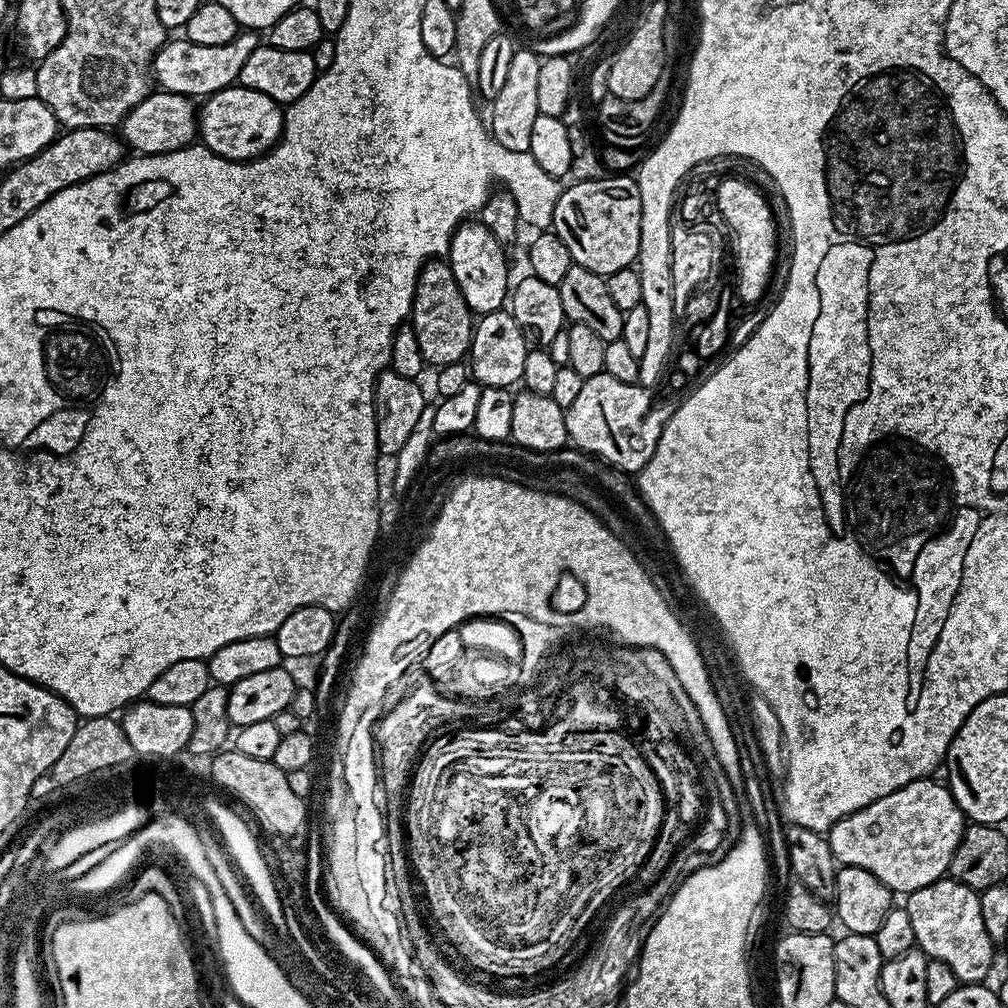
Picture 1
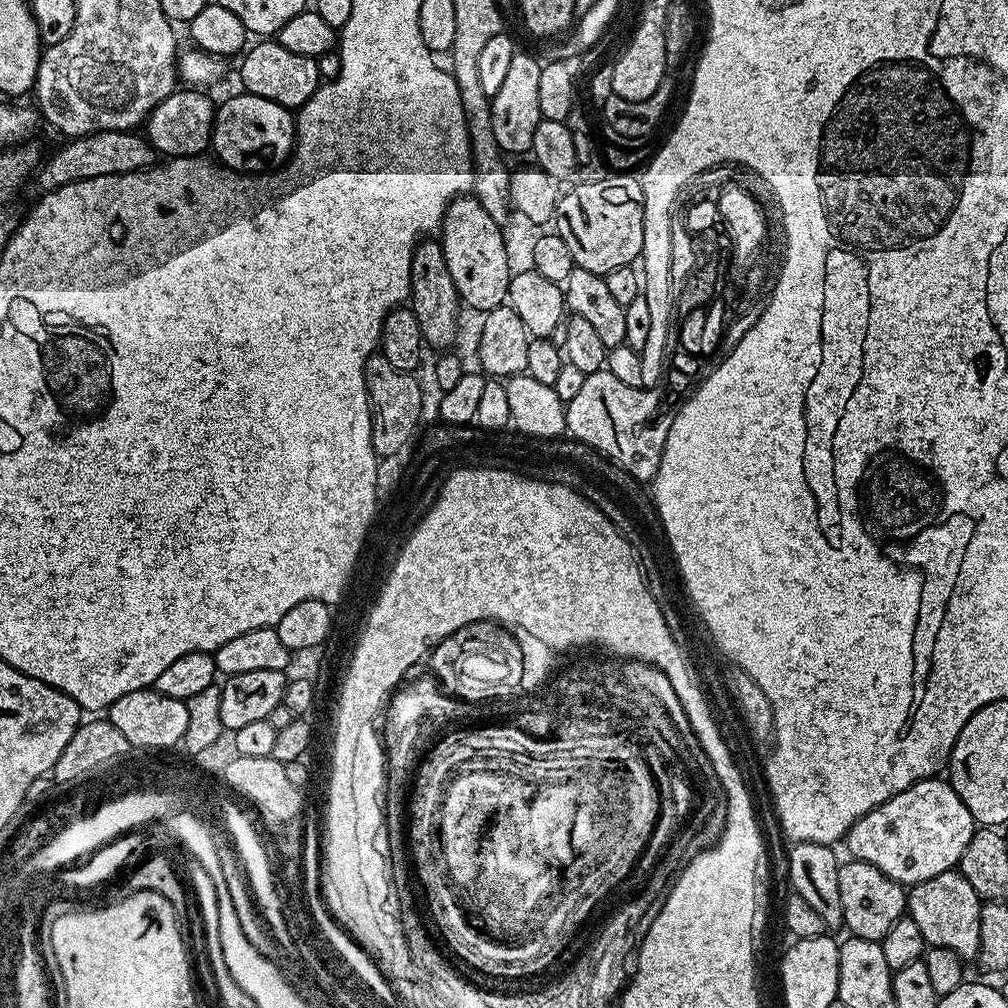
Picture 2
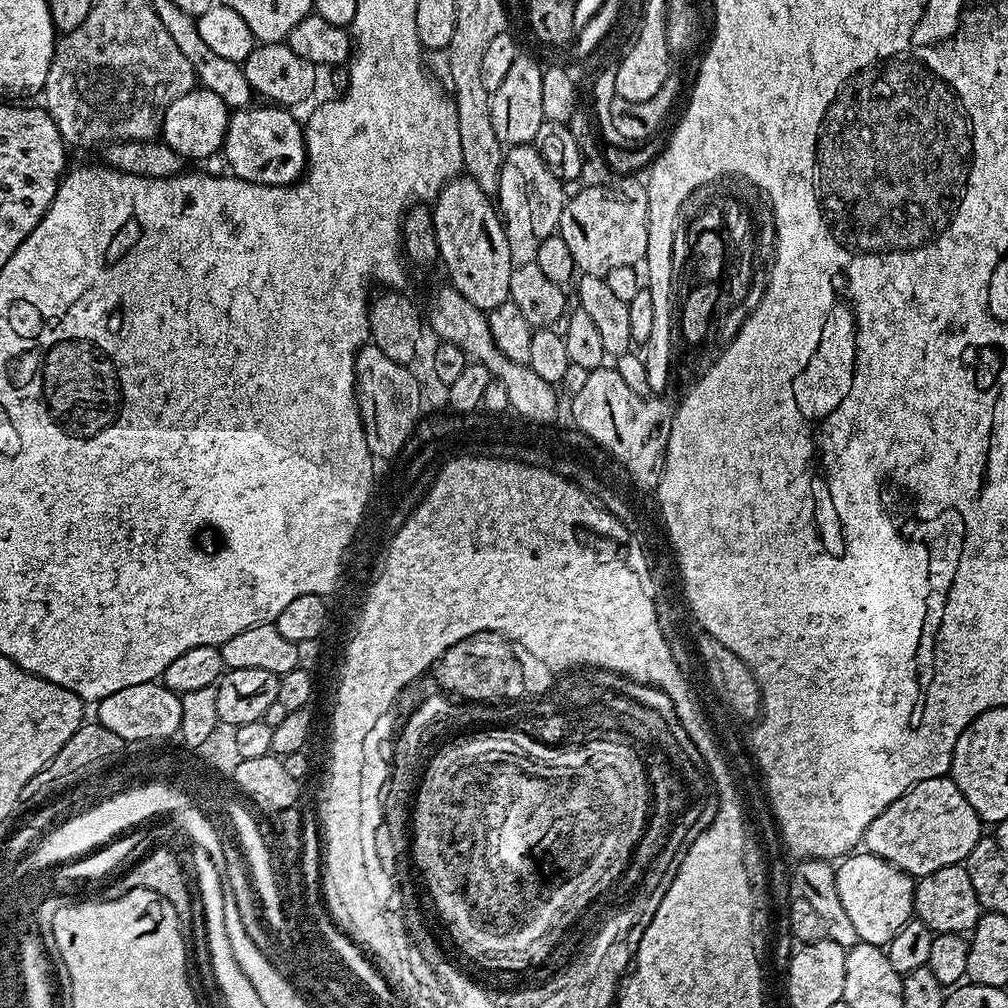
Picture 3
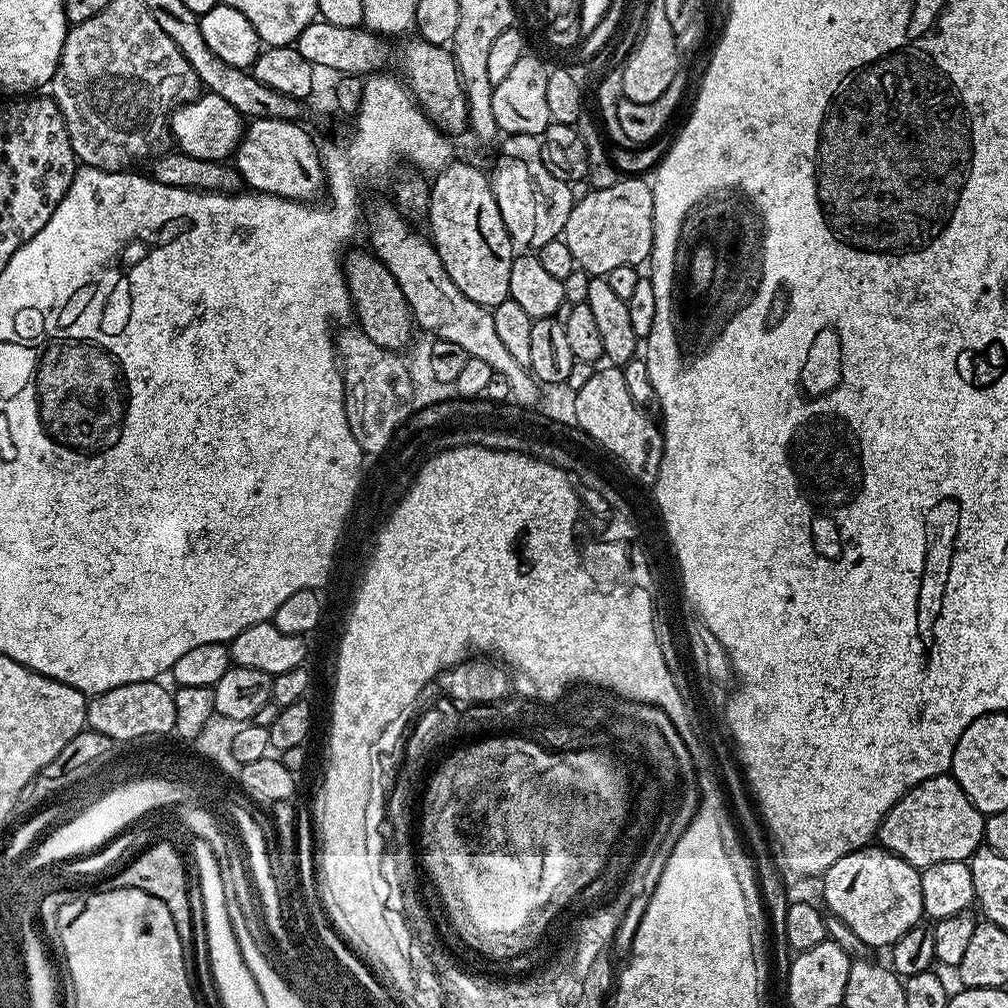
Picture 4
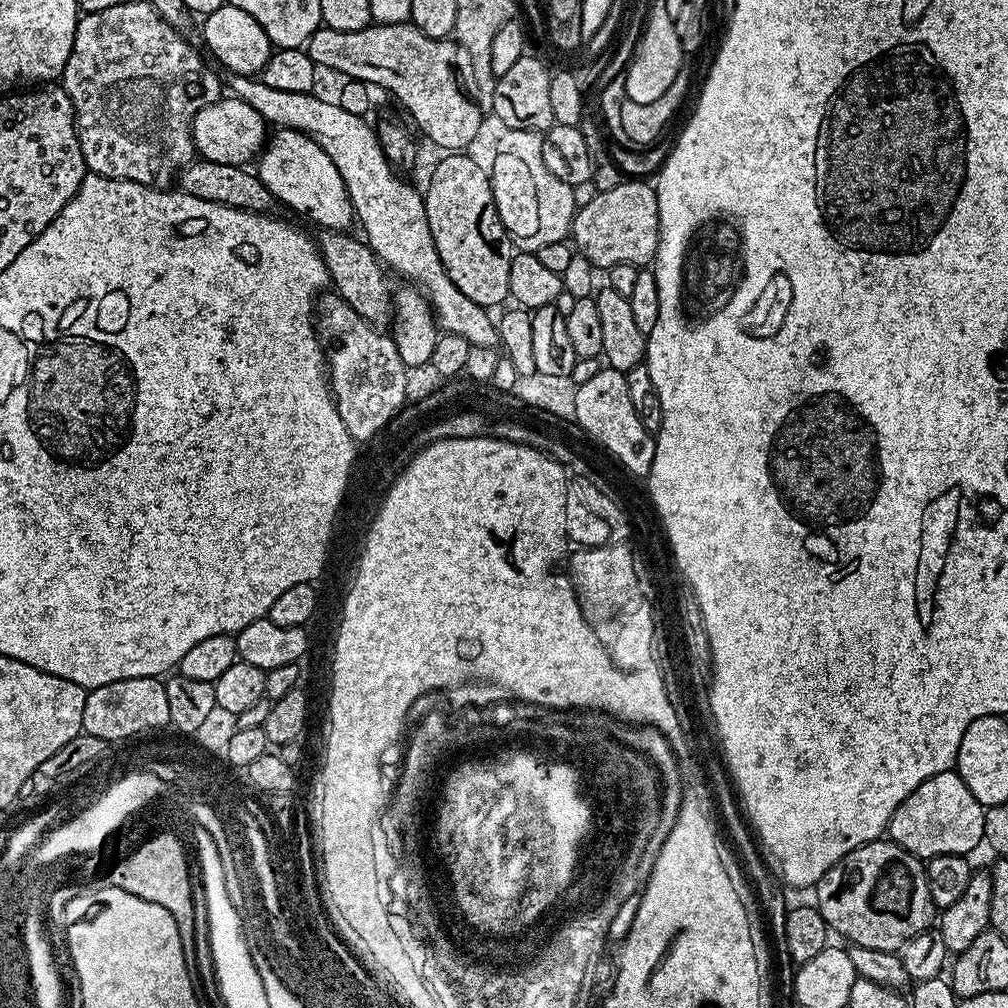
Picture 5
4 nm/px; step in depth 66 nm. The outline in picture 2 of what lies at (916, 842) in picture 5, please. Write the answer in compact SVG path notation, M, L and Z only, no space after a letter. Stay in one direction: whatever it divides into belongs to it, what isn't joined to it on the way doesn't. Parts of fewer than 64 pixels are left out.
M929 778L911 784L858 818L848 831L846 845L852 860L866 862L894 882L911 886L934 878L934 874L953 871L977 827L966 802L958 798L951 783L944 778Z

